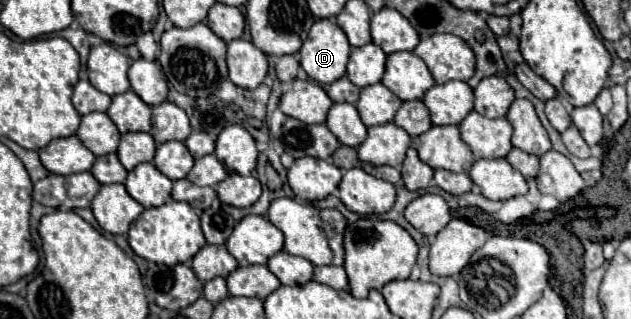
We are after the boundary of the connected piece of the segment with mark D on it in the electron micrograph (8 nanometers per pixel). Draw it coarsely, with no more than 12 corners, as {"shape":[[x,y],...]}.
{"shape":[[331,19],[311,27],[299,63],[329,85],[345,75],[351,45]]}

